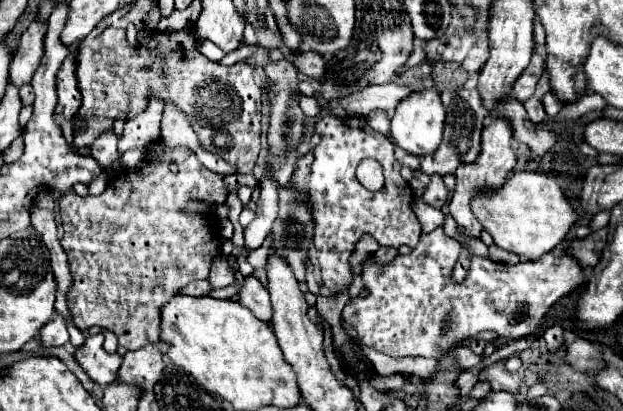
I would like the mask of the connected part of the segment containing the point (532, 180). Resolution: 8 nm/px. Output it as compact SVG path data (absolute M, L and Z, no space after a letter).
M513 172L499 192L475 196L473 208L499 248L515 252L531 262L555 250L577 222L577 212L563 196L559 184L537 172Z

